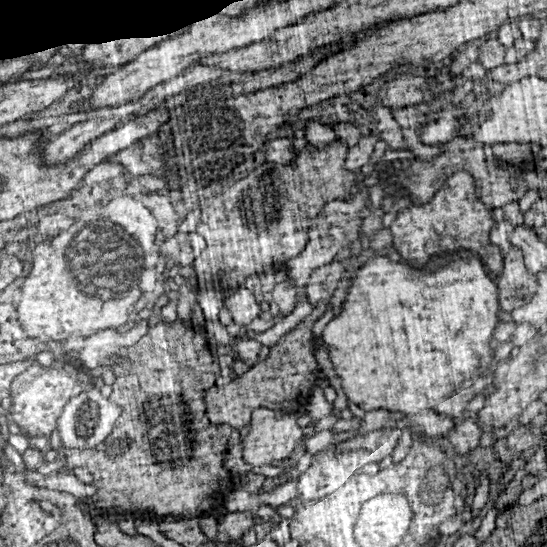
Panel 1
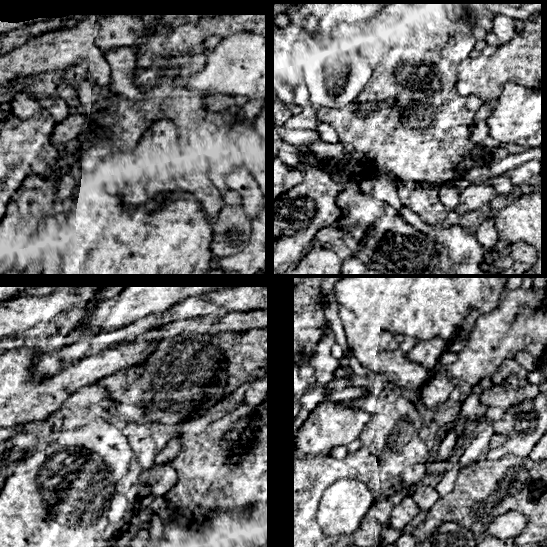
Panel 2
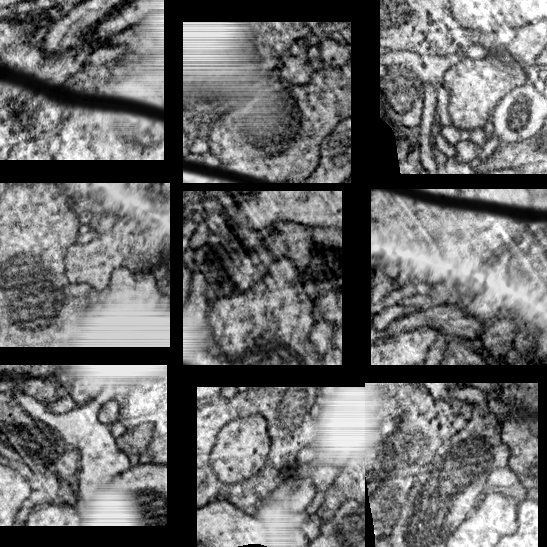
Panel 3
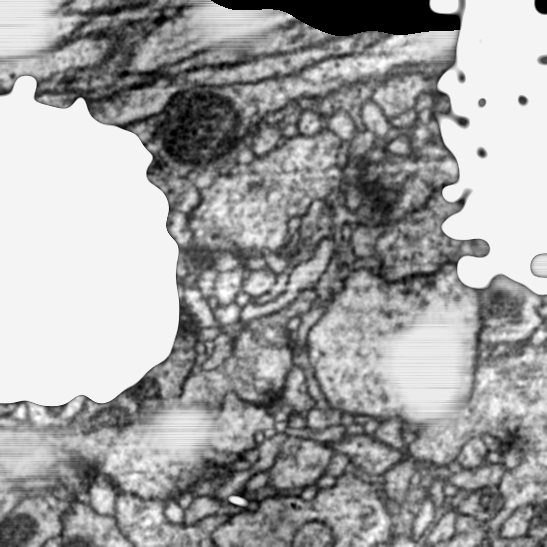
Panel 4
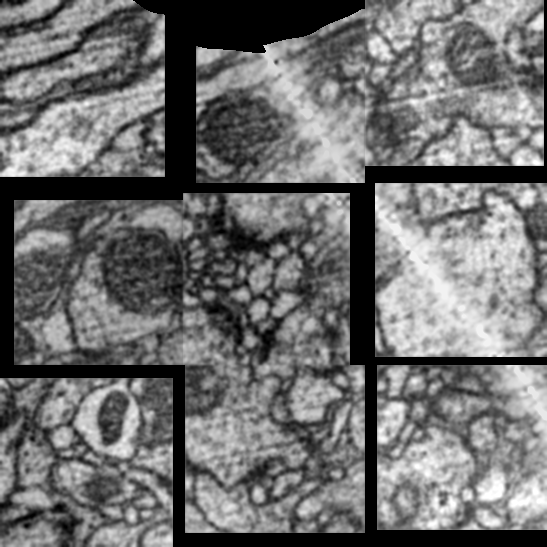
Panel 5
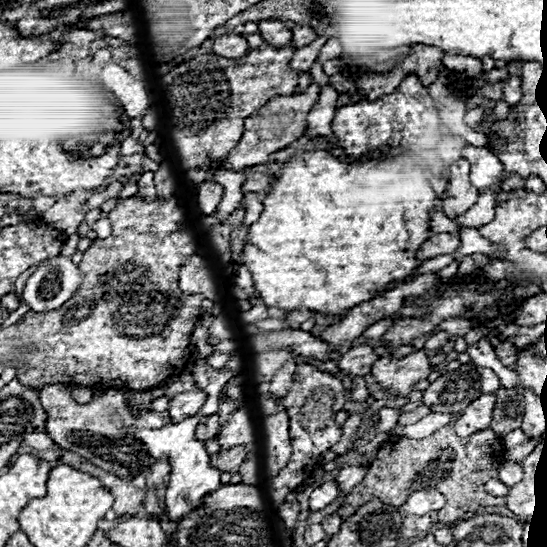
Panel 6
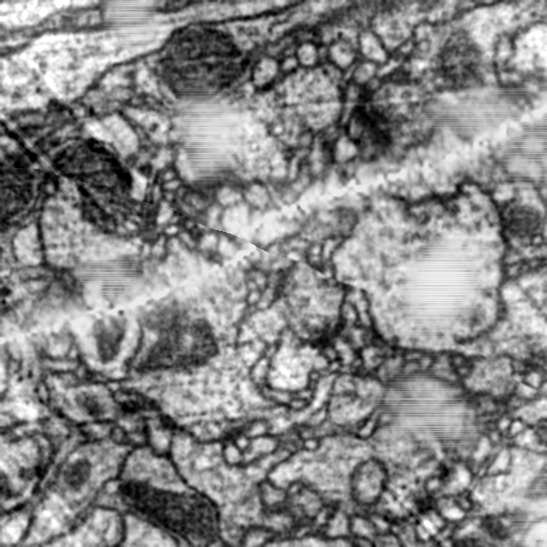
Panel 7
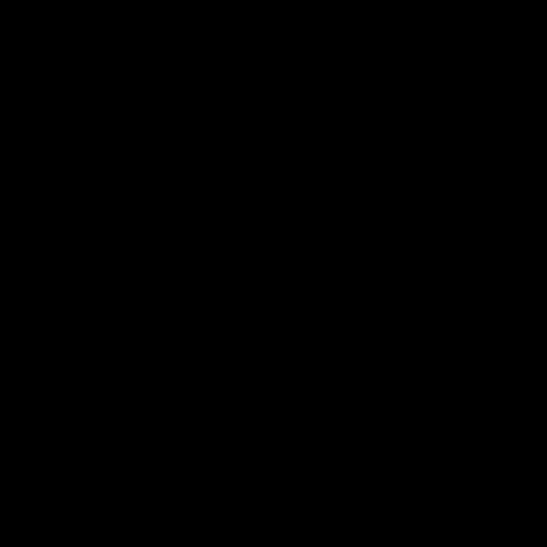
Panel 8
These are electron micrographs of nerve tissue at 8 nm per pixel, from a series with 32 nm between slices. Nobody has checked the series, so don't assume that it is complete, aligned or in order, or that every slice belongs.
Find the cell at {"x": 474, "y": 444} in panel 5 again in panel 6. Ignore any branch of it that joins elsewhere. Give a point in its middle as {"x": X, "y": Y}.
{"x": 356, "y": 362}

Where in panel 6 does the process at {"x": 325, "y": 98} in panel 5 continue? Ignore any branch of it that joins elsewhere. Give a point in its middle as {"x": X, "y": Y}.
{"x": 276, "y": 34}

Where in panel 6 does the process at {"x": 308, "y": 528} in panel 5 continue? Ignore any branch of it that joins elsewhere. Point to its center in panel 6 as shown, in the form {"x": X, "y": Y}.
{"x": 207, "y": 429}

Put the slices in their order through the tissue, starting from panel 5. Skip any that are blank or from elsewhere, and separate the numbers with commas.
5, 7, 4, 2, 1, 3, 6

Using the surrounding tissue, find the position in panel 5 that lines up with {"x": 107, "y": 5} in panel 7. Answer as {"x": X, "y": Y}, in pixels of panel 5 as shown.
{"x": 109, "y": 68}

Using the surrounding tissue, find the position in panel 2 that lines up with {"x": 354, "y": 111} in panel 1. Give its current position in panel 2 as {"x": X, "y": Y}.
{"x": 64, "y": 89}

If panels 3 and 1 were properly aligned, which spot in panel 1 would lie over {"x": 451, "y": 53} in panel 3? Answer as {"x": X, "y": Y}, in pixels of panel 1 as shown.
{"x": 18, "y": 362}

